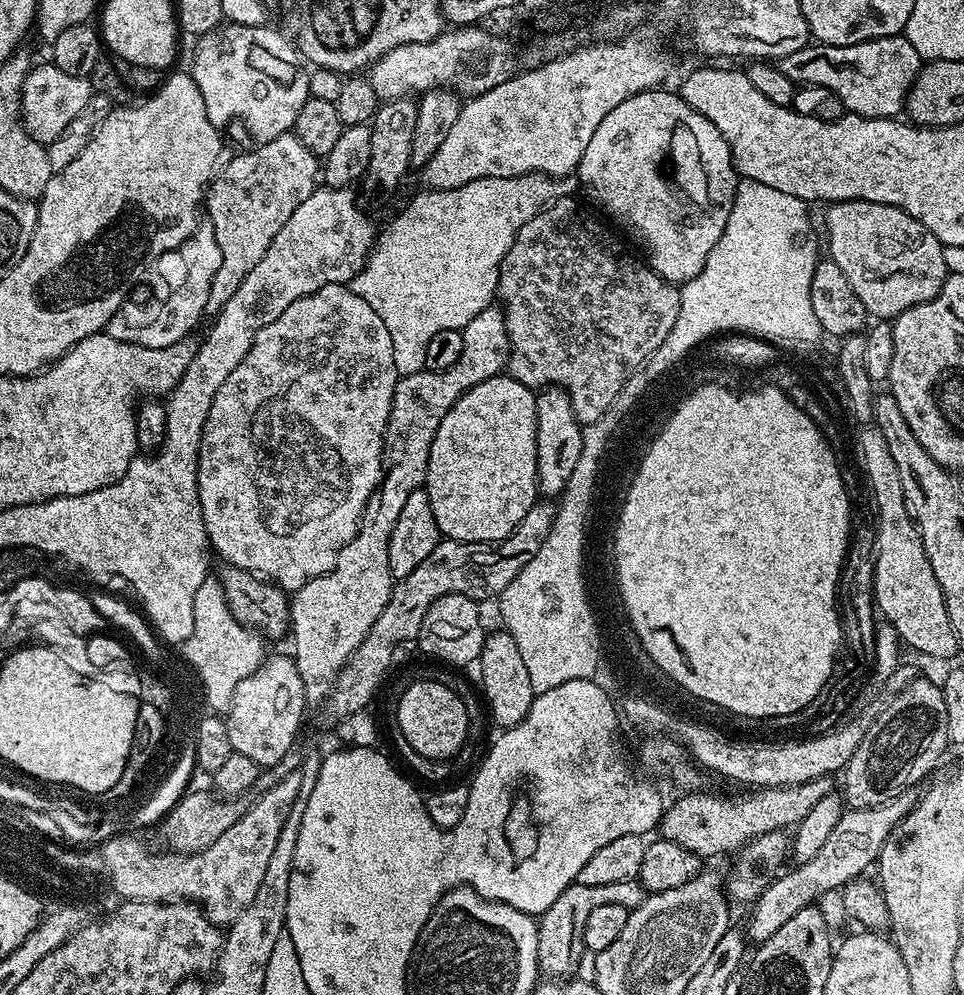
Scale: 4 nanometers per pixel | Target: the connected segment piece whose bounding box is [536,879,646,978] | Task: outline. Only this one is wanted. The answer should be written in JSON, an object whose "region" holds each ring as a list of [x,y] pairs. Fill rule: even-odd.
{"region":[[[639,879],[626,882],[609,882],[607,886],[582,886],[572,884],[545,912],[538,917],[538,962],[539,971],[548,978],[568,978],[577,971],[580,956],[586,951],[582,930],[586,926],[586,918],[598,906],[613,904],[626,906],[629,910],[636,908],[644,901],[646,893]]]}

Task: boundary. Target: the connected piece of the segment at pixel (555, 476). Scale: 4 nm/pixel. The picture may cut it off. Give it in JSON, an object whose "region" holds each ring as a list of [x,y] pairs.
{"region":[[[549,386],[536,392],[536,486],[544,498],[559,497],[577,465],[582,449],[582,425],[561,388]]]}

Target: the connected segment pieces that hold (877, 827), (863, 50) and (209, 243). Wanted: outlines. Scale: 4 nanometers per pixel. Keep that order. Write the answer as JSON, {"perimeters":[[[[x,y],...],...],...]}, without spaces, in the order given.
{"perimeters":[[[[906,791],[896,796],[887,804],[879,804],[873,808],[853,808],[845,811],[844,817],[834,826],[830,838],[822,845],[822,850],[810,858],[810,862],[793,867],[793,872],[785,871],[772,885],[762,893],[751,905],[752,921],[746,927],[749,941],[764,941],[776,930],[781,929],[790,917],[804,907],[819,901],[820,892],[832,892],[843,889],[845,884],[863,877],[868,867],[875,865],[880,858],[880,851],[886,838],[894,830],[894,826],[913,806],[914,796]]],[[[901,34],[863,40],[854,46],[812,42],[802,50],[794,50],[794,54],[781,56],[778,67],[797,86],[813,84],[830,90],[853,116],[863,116],[865,120],[890,120],[905,111],[908,94],[920,72],[922,61],[918,50],[914,50],[914,46],[910,46],[907,38]]],[[[207,222],[197,223],[192,236],[180,248],[163,252],[154,265],[154,272],[160,275],[162,283],[168,287],[168,297],[160,304],[157,312],[143,312],[133,302],[125,302],[110,318],[107,334],[118,338],[118,342],[137,344],[147,348],[174,346],[179,340],[187,340],[193,335],[196,323],[206,316],[206,298],[210,298],[210,282],[222,263],[222,250],[218,250],[218,238],[214,238],[214,226]]]]}

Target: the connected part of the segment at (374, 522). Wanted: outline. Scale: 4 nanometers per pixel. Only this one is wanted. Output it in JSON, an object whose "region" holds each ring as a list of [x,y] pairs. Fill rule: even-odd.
{"region":[[[489,306],[482,310],[462,331],[462,355],[450,370],[425,370],[397,379],[384,435],[384,460],[388,465],[380,487],[370,494],[370,502],[366,502],[360,528],[354,538],[342,546],[336,565],[329,572],[308,580],[306,586],[291,593],[288,605],[292,636],[290,652],[298,666],[298,674],[302,674],[305,701],[327,700],[349,656],[358,650],[362,638],[370,634],[370,626],[378,622],[378,614],[386,610],[386,602],[392,597],[394,587],[388,553],[390,534],[394,534],[406,498],[424,488],[430,446],[434,434],[438,434],[438,426],[442,426],[442,418],[450,414],[450,406],[454,406],[466,390],[478,386],[478,382],[486,382],[486,378],[501,375],[507,369],[510,338],[499,307]]]}

